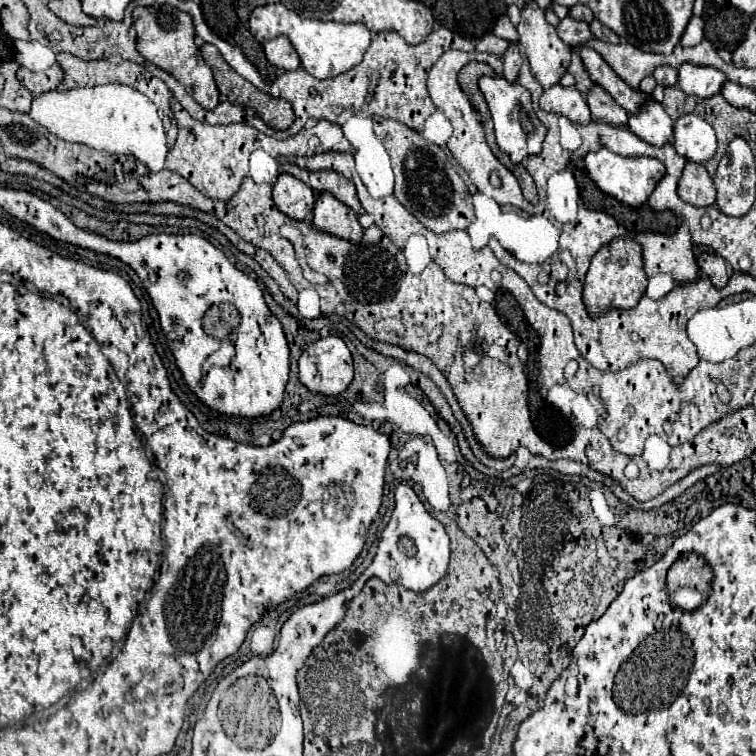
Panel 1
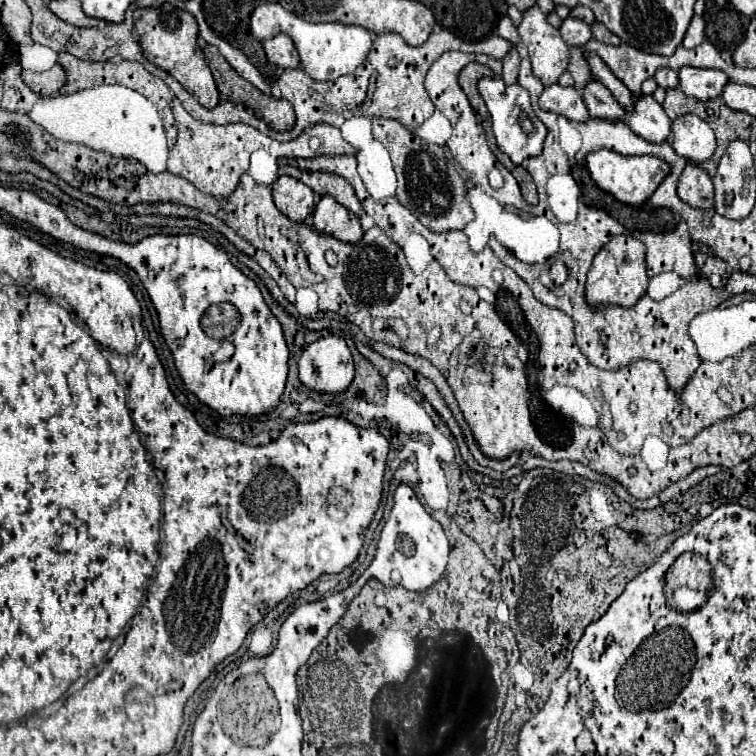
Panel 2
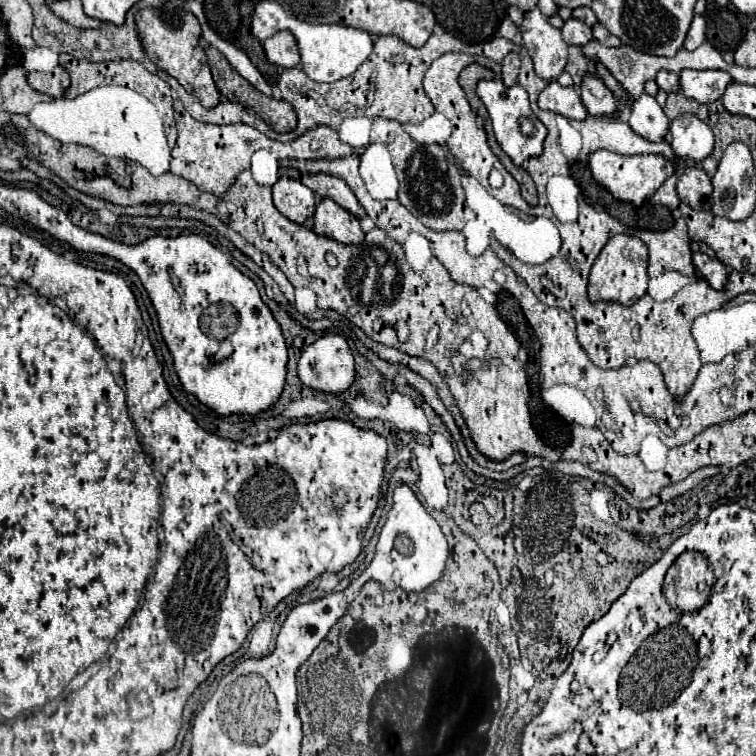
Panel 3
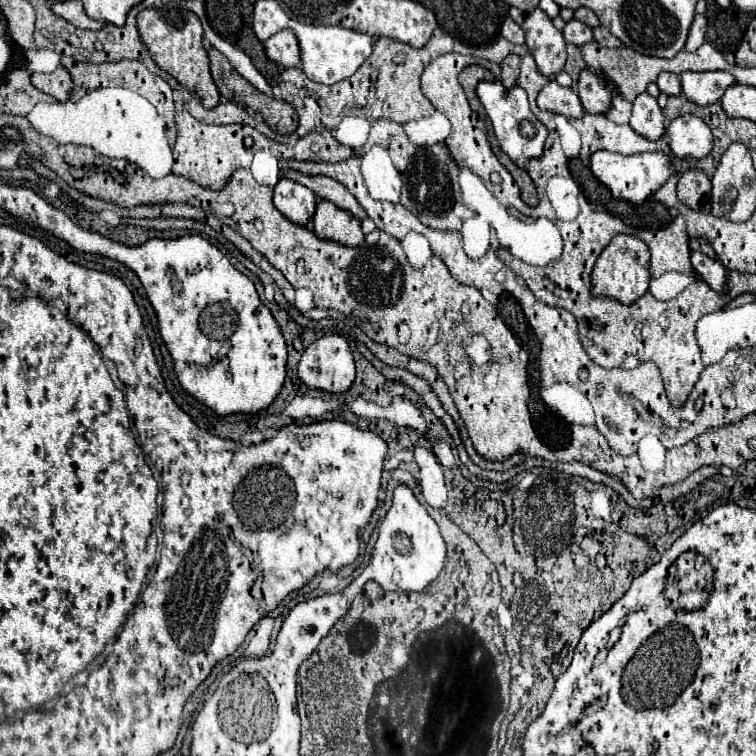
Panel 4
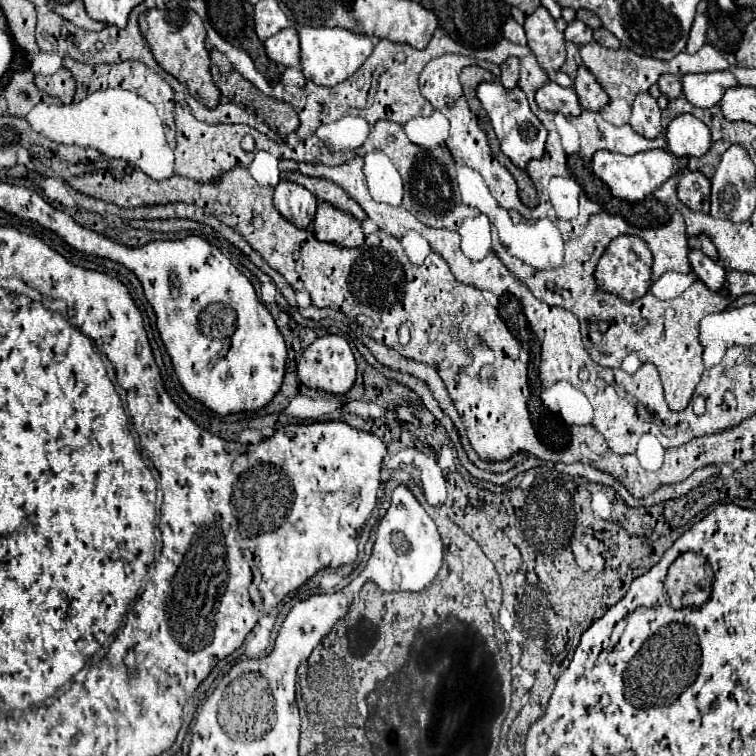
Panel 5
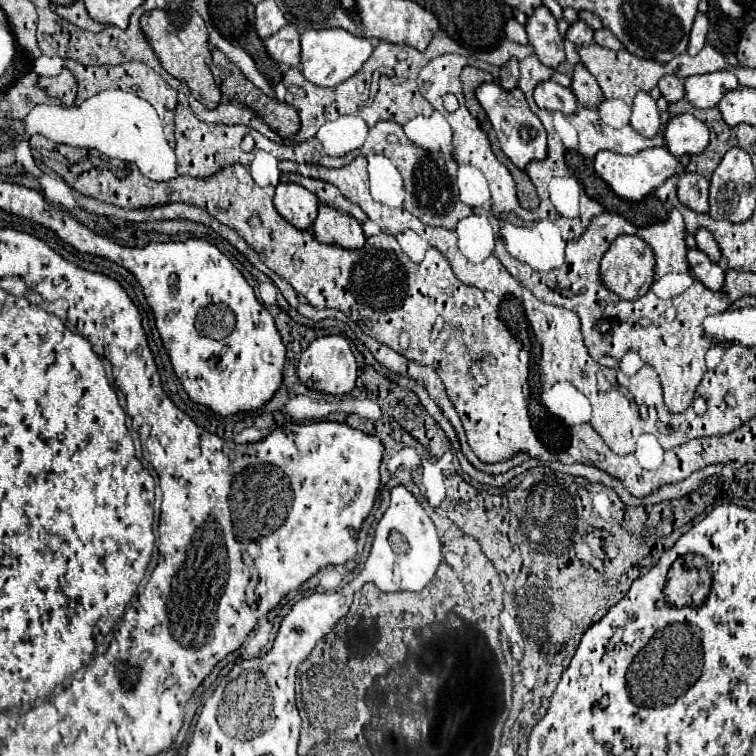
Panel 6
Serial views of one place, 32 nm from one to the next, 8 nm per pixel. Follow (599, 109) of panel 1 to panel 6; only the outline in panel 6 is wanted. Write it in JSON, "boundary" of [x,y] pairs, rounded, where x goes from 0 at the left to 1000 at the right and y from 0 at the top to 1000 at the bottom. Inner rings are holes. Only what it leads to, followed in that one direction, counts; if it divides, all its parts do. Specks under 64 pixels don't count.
{"boundary":[[[765,82],[759,87],[754,119],[759,122],[765,138],[778,138],[778,143],[788,143],[791,135],[796,132],[796,122],[794,122],[794,114],[791,114],[788,103],[772,90],[770,82]]]}

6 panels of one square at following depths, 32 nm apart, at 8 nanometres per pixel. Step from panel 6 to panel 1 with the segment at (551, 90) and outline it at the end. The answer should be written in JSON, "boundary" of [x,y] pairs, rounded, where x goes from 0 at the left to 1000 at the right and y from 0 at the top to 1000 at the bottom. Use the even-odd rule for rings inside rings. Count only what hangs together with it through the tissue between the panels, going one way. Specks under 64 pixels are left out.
{"boundary":[[[741,111],[728,114],[714,127],[714,143],[722,148],[743,151],[751,159],[759,159],[765,164],[778,164],[778,159],[783,159],[772,127],[759,114],[754,116],[746,116]]]}

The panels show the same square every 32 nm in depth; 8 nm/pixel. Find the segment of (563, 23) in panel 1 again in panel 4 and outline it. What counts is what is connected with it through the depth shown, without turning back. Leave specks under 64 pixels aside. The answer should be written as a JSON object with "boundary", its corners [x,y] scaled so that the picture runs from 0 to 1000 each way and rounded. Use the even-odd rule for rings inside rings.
{"boundary":[[[759,24],[759,26],[749,29],[746,53],[754,56],[754,58],[762,58],[762,61],[772,61],[772,58],[778,58],[783,53],[783,37],[778,37],[772,29]]]}

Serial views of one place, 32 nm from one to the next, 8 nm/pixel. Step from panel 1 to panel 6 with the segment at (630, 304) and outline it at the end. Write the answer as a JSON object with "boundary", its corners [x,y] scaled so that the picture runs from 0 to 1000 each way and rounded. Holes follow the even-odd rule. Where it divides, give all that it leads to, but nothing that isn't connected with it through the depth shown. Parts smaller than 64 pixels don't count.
{"boundary":[[[817,312],[794,347],[794,365],[796,365],[799,376],[810,386],[815,386],[820,394],[839,397],[839,394],[852,392],[860,384],[860,378],[865,376],[865,352],[868,352],[865,333],[849,315]]]}

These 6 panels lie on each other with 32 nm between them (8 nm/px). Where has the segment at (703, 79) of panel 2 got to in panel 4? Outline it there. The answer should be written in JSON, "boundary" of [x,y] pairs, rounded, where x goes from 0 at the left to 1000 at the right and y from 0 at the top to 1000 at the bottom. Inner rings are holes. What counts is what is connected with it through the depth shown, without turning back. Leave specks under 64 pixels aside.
{"boundary":[[[905,95],[899,101],[905,127],[923,138],[939,140],[955,130],[960,116],[971,114],[974,106],[966,95]]]}

